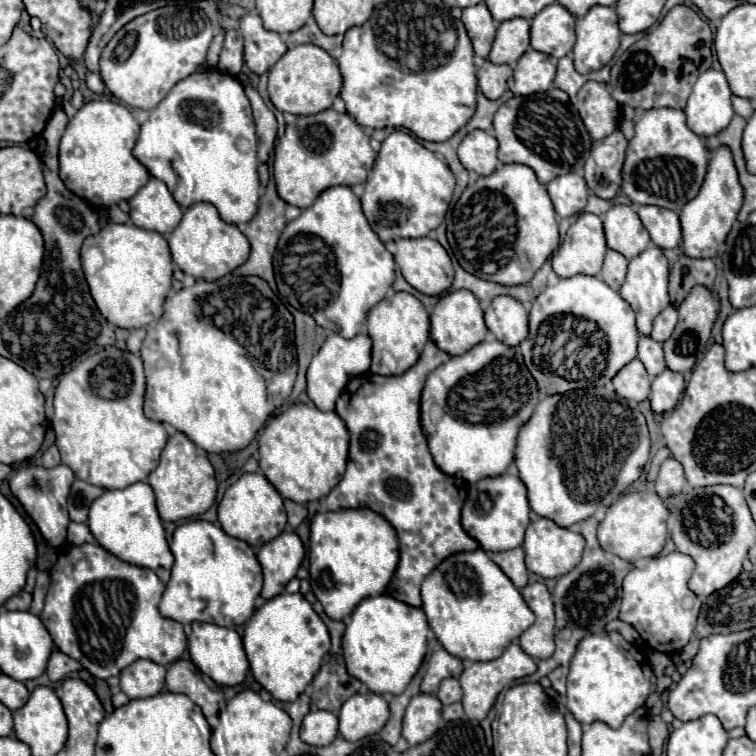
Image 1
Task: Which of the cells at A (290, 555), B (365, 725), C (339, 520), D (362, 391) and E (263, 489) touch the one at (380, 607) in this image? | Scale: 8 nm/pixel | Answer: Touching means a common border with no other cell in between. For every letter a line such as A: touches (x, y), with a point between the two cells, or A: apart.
A: apart
B: touches (375, 692)
C: touches (361, 600)
D: touches (407, 604)
E: apart

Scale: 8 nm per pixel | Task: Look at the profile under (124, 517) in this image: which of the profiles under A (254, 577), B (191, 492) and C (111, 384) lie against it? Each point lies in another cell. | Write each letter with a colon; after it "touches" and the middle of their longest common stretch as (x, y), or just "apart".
A: touches (172, 556)
B: touches (155, 501)
C: touches (125, 486)

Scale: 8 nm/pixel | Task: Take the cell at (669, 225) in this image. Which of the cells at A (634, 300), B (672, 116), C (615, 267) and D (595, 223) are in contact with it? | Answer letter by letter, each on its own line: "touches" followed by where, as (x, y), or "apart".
A: touches (659, 247)
B: touches (659, 206)
C: apart
D: apart

